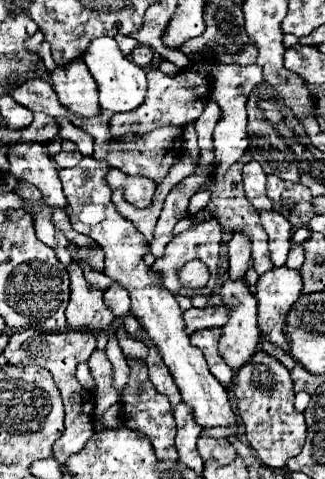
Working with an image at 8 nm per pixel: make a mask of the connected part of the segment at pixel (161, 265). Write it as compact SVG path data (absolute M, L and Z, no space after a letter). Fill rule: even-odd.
M206 221L206 223L200 223L200 225L196 225L196 227L190 227L190 229L186 229L184 233L176 235L176 237L166 245L166 253L164 253L164 257L156 259L156 261L154 261L154 265L152 265L150 269L152 269L154 273L158 273L158 275L160 275L160 283L162 283L166 289L170 289L174 295L178 295L178 293L188 295L190 291L186 291L186 289L180 285L180 281L178 281L178 277L176 277L176 271L178 271L182 265L186 265L188 261L200 259L204 265L208 265L208 267L210 267L210 275L212 275L212 277L210 277L210 283L206 285L204 293L202 293L202 295L210 297L212 287L214 287L214 281L216 281L216 273L218 273L220 237L222 237L222 227L220 227L220 223L218 223L218 221Z

